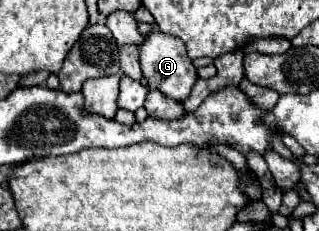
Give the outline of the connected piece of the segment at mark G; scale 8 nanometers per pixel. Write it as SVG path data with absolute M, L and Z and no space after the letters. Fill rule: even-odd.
M159 30L145 36L143 48L141 48L141 64L143 64L143 76L149 84L149 88L155 88L155 90L163 92L167 98L177 100L177 102L185 102L189 98L191 88L199 78L197 68L193 66L191 58L187 56L185 44L179 38L167 36Z

